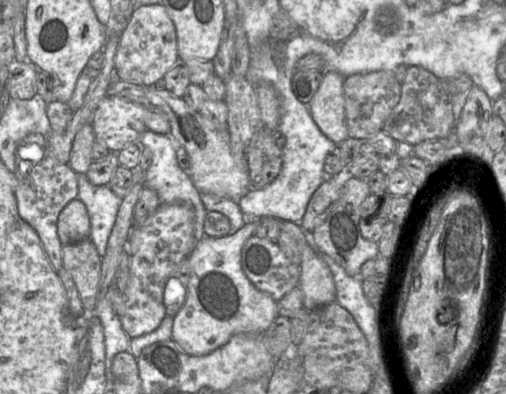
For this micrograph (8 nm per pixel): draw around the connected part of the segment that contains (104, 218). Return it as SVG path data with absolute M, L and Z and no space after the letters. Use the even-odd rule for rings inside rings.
M78 173L78 197L86 206L90 218L90 239L103 257L122 198L108 185L96 186L89 182L85 173Z

